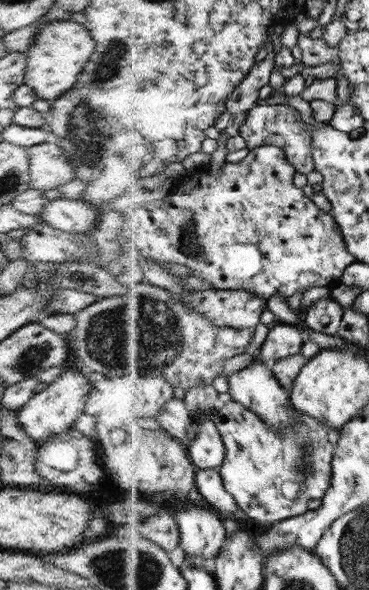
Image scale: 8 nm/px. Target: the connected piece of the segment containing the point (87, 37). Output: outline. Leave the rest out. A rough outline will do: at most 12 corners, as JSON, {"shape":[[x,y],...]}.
{"shape":[[72,19],[41,23],[24,83],[52,103],[71,90],[95,40]]}

